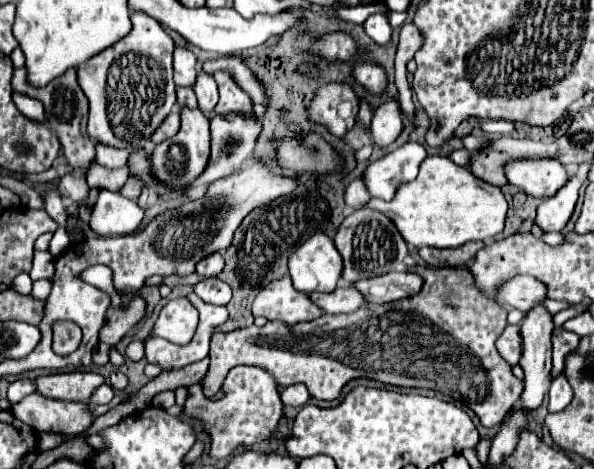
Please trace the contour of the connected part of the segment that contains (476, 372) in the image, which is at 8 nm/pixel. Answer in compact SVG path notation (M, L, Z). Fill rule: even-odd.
M415 264L409 266L409 270L421 272L421 276L425 276L425 284L419 296L409 296L393 304L369 304L369 308L359 308L353 314L323 314L313 322L303 322L295 326L267 322L263 328L249 326L227 334L215 332L211 338L209 372L205 380L201 380L205 386L205 396L215 396L225 378L225 372L239 364L259 366L267 370L283 388L289 384L303 382L309 388L311 396L317 400L337 398L341 388L351 378L373 378L385 384L429 388L435 392L439 392L441 384L443 388L455 388L457 400L461 400L463 404L467 402L467 406L477 414L485 428L495 428L507 416L507 412L513 408L519 394L523 392L523 382L513 376L511 366L505 364L495 346L495 340L503 334L507 326L507 310L493 298L481 296L481 292L477 292L477 288L469 284L469 272L465 272L463 268L449 270ZM449 294L453 296L453 304L457 304L457 308L449 308L445 304L445 296Z

